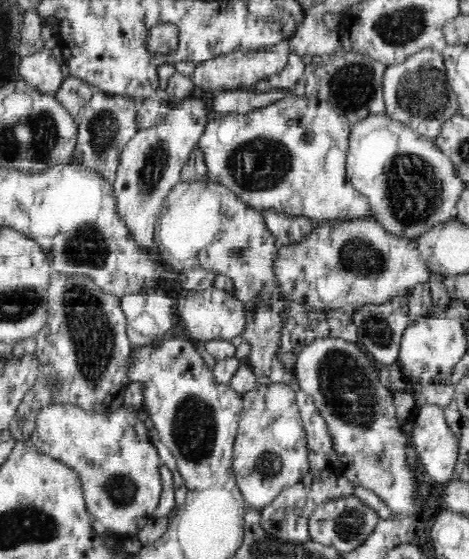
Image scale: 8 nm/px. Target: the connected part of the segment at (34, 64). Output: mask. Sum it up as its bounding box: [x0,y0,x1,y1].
[19,50,64,95]

